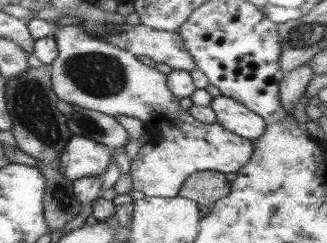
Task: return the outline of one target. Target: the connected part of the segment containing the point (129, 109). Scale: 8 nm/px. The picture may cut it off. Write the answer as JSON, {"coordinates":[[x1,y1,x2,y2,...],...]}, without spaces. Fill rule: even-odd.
{"coordinates":[[81,26,54,27,51,36,55,38,58,55,49,65,50,86,58,100,108,116,125,115,142,122,149,121,151,111,151,119,157,119,159,131,165,131,165,147,139,148,130,160,130,189,141,191,147,197,172,198,178,195,185,177,191,173,237,173,252,156,252,142,218,123,197,121,179,106,179,98,167,89,166,75,139,62,131,53,91,36]]}

